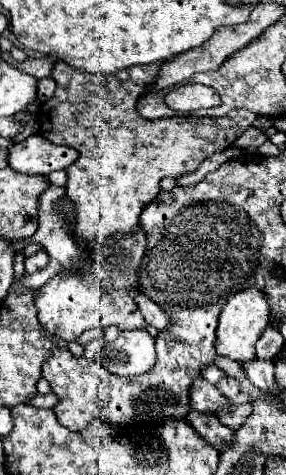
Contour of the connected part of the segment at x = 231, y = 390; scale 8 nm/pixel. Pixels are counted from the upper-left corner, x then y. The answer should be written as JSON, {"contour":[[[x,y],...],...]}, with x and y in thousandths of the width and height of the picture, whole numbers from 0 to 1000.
{"contour":[[[783,796],[783,800],[769,800],[769,804],[762,804],[762,817],[769,817],[769,825],[776,825],[783,834],[797,834],[797,838],[811,838],[811,834],[825,834],[825,829],[839,825],[832,804],[811,800],[811,796]]]}

